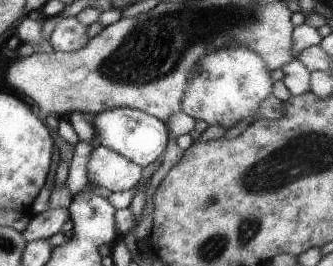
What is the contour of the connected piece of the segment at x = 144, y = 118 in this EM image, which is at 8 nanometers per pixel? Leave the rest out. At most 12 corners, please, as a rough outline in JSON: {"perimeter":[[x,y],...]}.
{"perimeter":[[141,110],[85,115],[101,144],[142,167],[167,147],[166,122]]}

